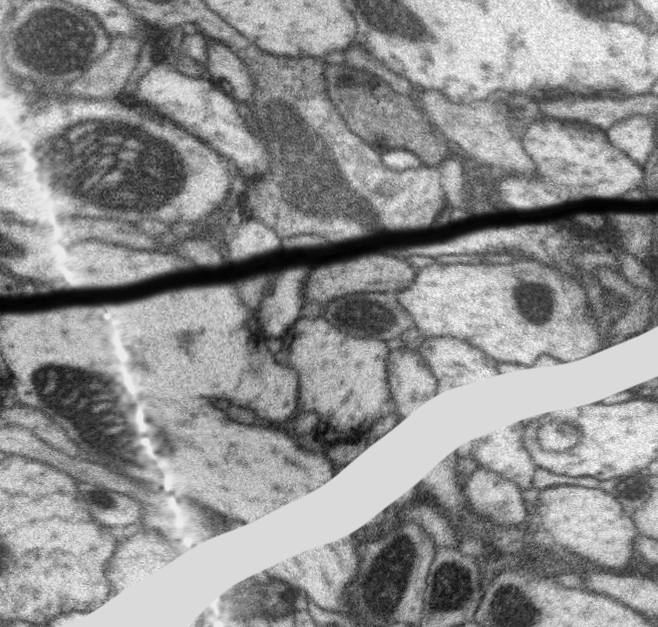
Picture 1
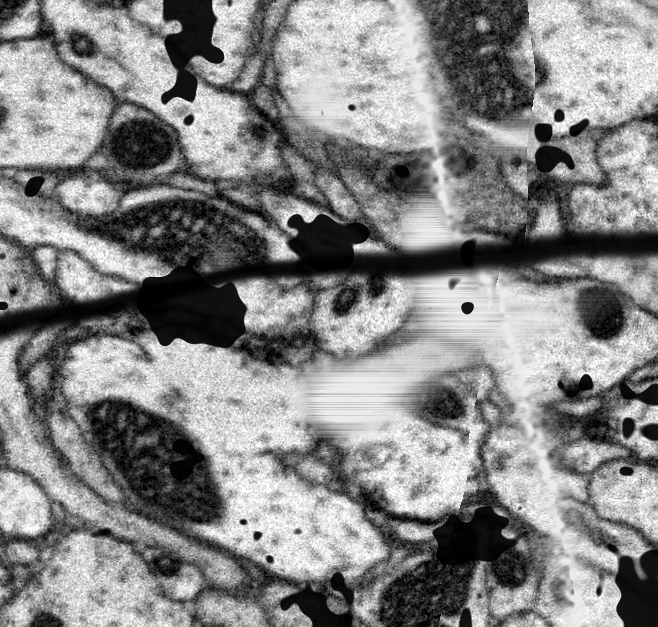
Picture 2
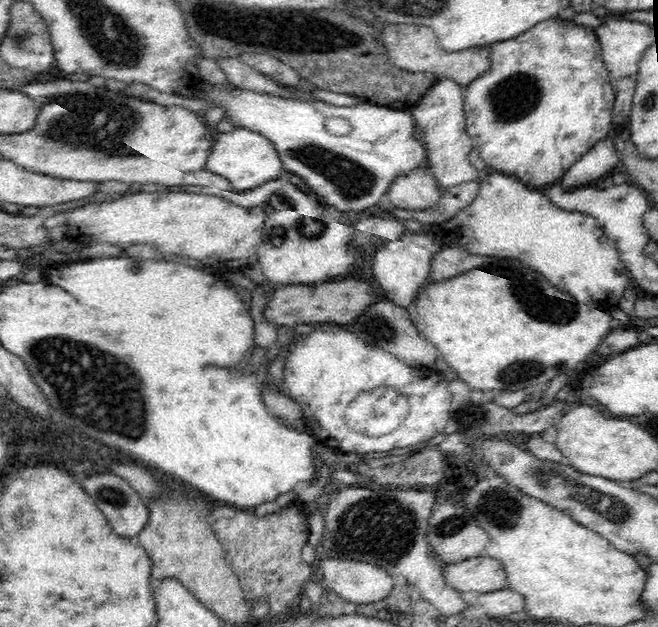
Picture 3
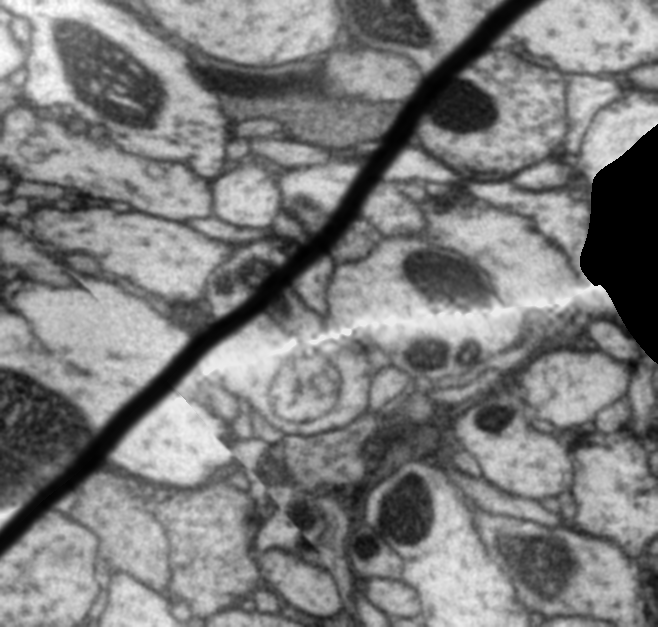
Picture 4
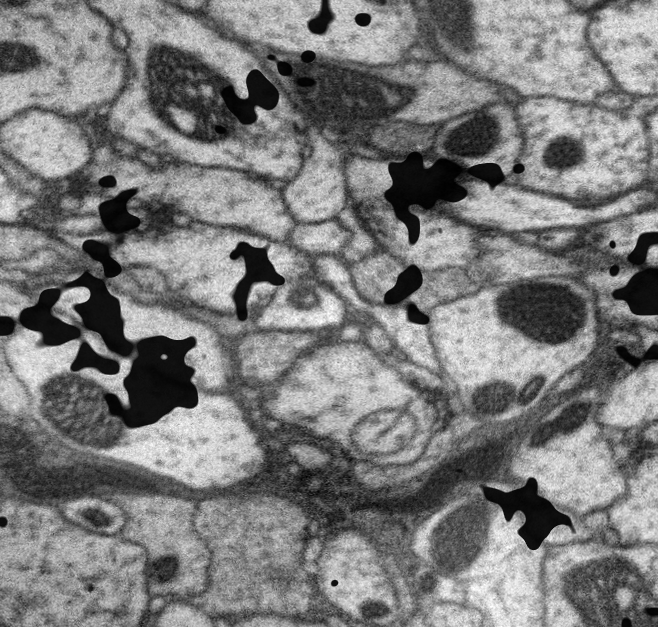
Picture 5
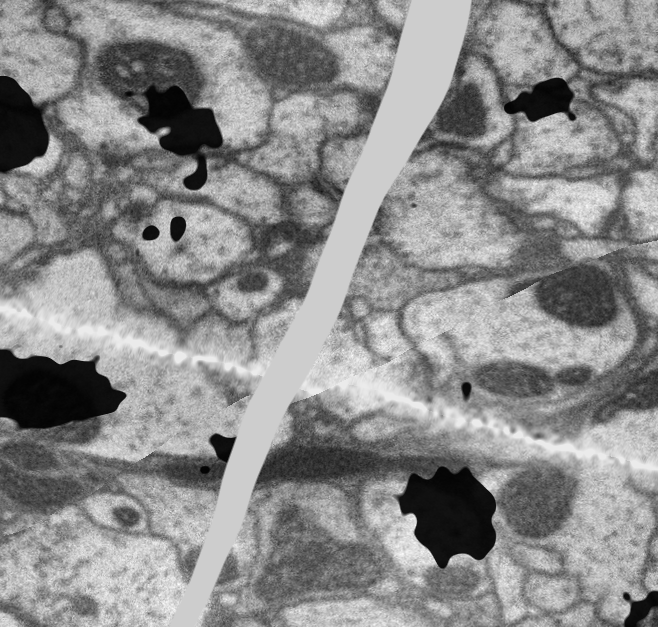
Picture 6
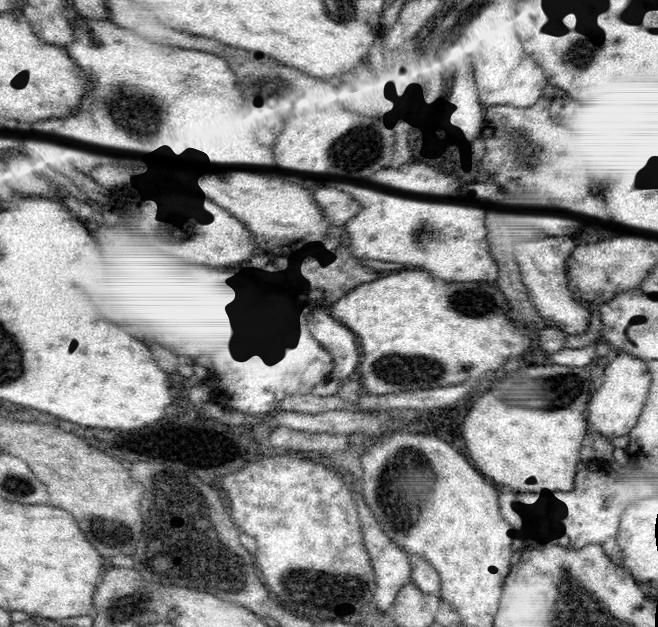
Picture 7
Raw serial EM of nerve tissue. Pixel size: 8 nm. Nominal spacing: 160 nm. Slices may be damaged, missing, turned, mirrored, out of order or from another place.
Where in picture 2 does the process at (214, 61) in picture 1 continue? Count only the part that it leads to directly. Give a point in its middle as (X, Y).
(343, 203)

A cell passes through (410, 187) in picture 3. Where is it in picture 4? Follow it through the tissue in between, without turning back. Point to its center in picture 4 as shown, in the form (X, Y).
(382, 204)

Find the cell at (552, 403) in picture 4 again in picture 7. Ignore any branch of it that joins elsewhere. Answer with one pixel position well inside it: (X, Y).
(616, 408)

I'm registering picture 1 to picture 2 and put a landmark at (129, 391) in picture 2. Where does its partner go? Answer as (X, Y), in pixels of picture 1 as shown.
(68, 351)

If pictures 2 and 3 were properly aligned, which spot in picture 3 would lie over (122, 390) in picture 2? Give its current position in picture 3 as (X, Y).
(59, 330)

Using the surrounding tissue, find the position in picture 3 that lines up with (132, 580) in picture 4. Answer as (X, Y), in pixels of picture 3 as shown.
(192, 597)

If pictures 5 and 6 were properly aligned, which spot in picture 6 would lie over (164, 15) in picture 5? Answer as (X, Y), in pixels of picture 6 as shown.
(102, 0)

